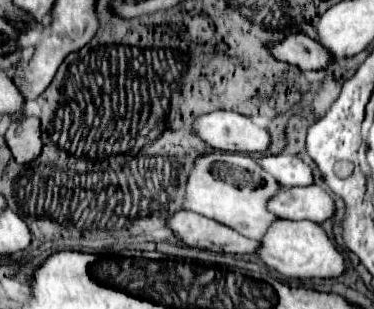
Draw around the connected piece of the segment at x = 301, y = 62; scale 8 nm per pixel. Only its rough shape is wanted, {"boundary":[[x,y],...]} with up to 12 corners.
{"boundary":[[294,33],[270,43],[278,61],[322,69],[332,57],[314,39]]}

